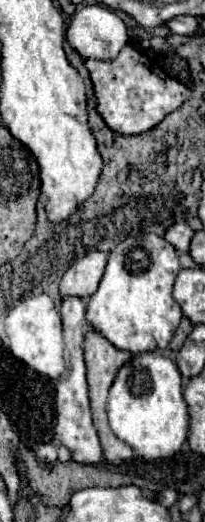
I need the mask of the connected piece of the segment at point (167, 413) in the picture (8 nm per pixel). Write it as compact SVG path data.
M143 352L129 360L117 374L107 402L109 426L117 438L133 446L137 454L151 462L175 456L189 434L189 412L183 400L181 372L177 364L157 352Z

